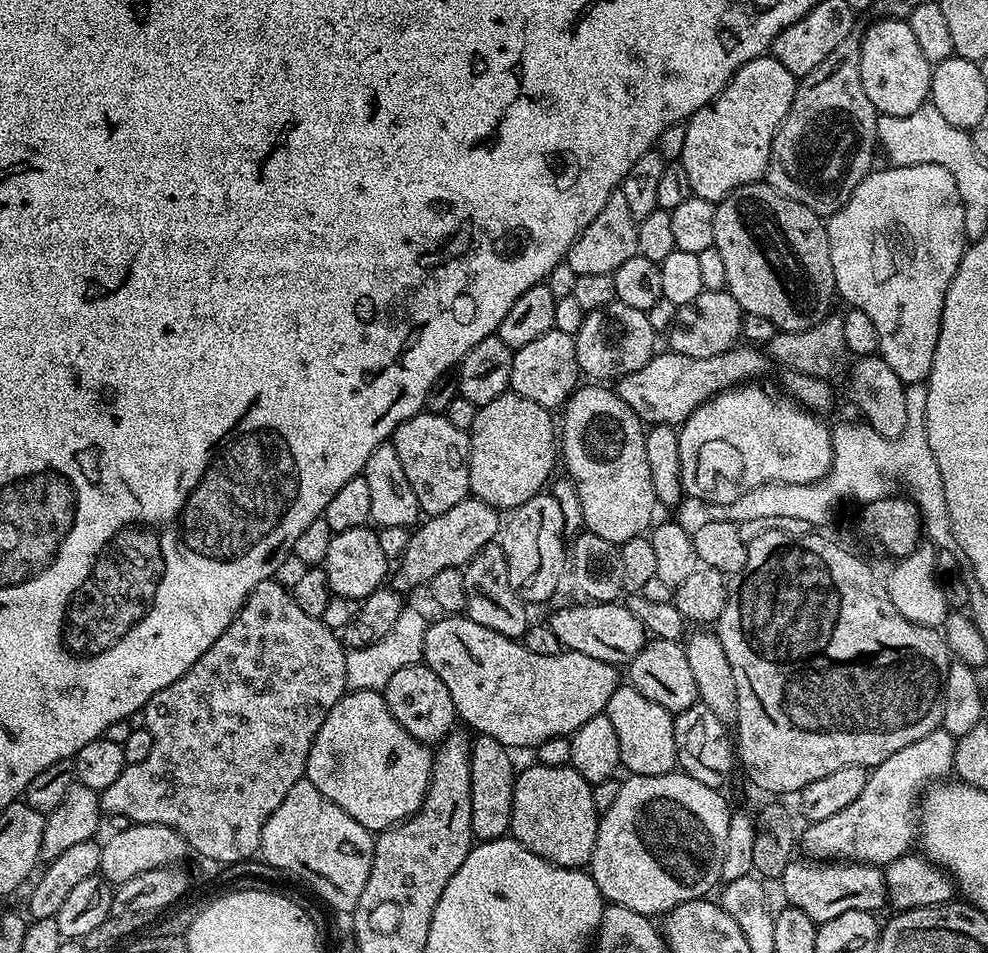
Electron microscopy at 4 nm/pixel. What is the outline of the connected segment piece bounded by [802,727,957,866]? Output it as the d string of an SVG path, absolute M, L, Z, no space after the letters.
M942 727L935 728L930 734L926 734L922 738L918 738L918 742L914 742L910 746L902 746L902 750L898 750L898 754L890 754L890 758L886 758L886 762L876 765L875 768L868 772L868 781L866 786L862 786L862 794L858 794L858 798L854 798L854 802L850 802L850 806L846 806L846 810L838 810L838 814L833 814L831 818L826 818L822 822L814 822L805 827L803 836L802 832L802 852L805 857L821 862L855 862L857 864L871 864L873 866L883 866L894 862L894 858L905 855L909 851L908 848L912 844L912 839L917 839L918 836L918 816L914 809L917 807L918 801L921 799L922 793L933 782L940 782L945 779L947 772L953 771L956 763L956 741L957 737L951 736L950 733L945 732Z

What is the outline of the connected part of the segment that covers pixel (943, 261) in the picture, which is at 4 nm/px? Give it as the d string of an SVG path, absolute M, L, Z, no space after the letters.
M911 164L901 168L884 166L881 172L873 170L857 186L854 194L850 194L846 206L827 217L826 227L839 299L871 318L878 330L879 355L905 386L925 383L938 346L946 290L950 290L950 282L954 282L964 249L970 243L966 234L966 210L954 174L940 164Z

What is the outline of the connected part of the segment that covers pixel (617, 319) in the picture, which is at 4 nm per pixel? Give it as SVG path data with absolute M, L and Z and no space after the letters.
M613 302L587 313L574 339L581 373L592 382L615 382L626 374L634 374L634 370L642 370L652 360L658 333L650 326L647 312Z

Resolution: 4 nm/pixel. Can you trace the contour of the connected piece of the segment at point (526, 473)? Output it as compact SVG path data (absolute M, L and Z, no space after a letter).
M506 391L494 402L479 405L468 441L470 442L470 486L471 495L477 500L492 505L497 510L521 508L530 498L545 491L544 483L553 479L552 471L558 468L558 424L552 421L553 413L547 408L522 398L517 392Z

